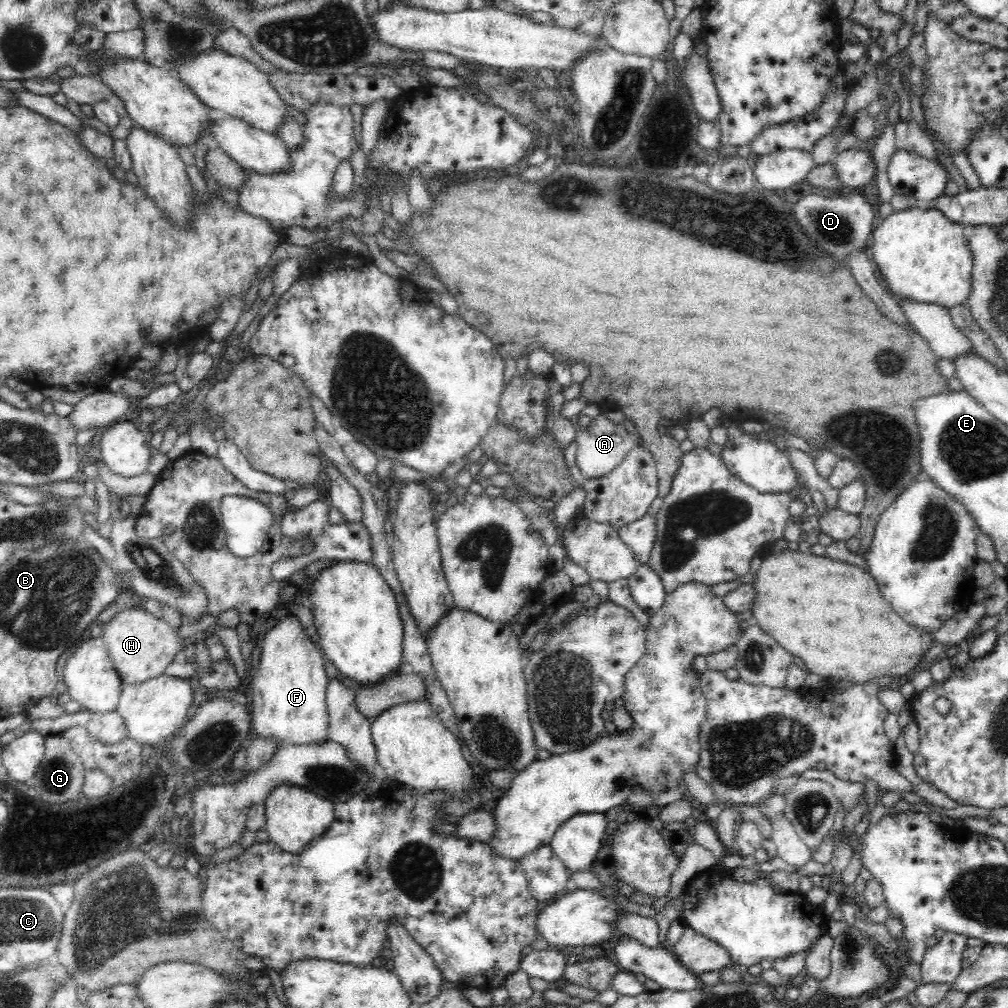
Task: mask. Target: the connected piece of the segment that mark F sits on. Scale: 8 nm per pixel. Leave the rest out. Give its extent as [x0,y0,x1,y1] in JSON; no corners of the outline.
[249,616,329,744]

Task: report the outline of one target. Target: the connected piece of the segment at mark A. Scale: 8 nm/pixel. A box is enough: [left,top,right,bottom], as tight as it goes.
[575,412,636,479]

